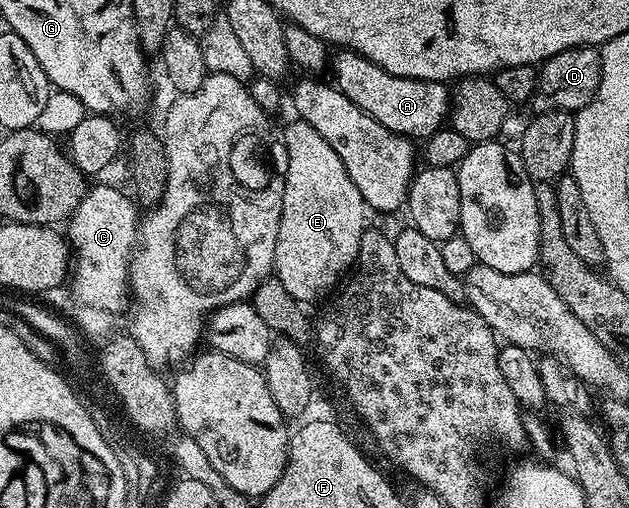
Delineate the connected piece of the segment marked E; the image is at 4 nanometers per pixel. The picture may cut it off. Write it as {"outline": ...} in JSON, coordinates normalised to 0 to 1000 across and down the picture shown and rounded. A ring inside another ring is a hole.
{"outline":[[[467,234],[450,260],[447,281],[456,295],[459,325],[447,364],[448,417],[440,453],[440,484],[436,488],[436,541],[440,551],[480,598],[510,589],[541,557],[539,545],[561,526],[572,492],[572,472],[580,463],[583,407],[574,378],[548,335],[547,321],[531,301],[523,280],[483,236]]]}

